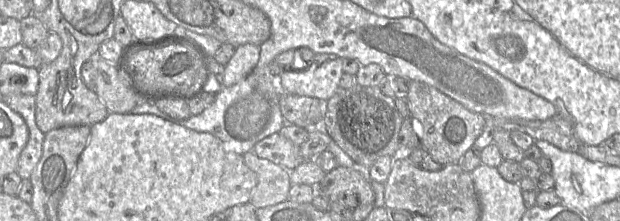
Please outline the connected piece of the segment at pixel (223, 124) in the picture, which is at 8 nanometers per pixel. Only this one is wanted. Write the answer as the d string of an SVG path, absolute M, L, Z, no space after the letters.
M252 72L238 83L223 87L211 105L206 107L202 113L191 115L187 119L173 118L159 110L155 103L141 100L130 113L155 115L197 132L210 133L218 138L226 149L239 155L251 151L257 142L279 132L287 123L280 110L279 87L275 77L258 76Z

